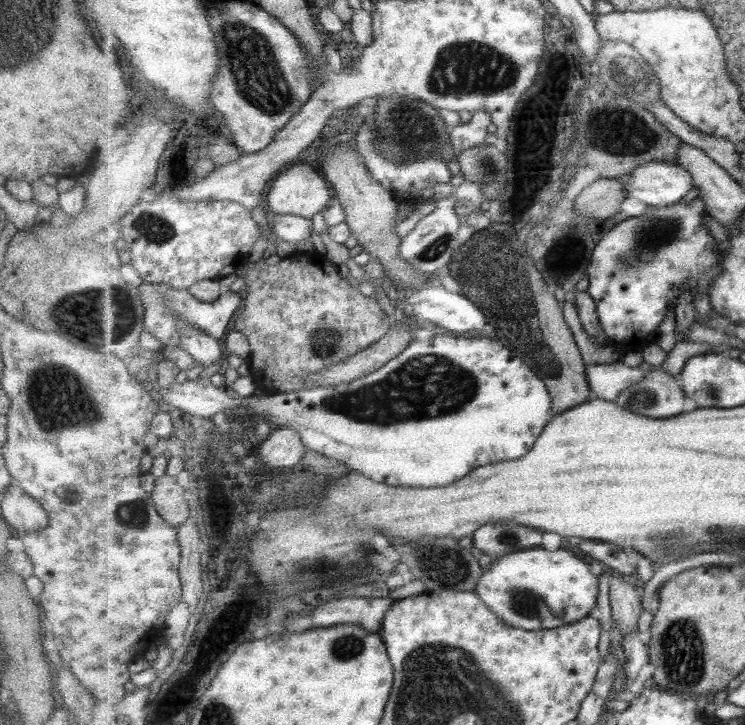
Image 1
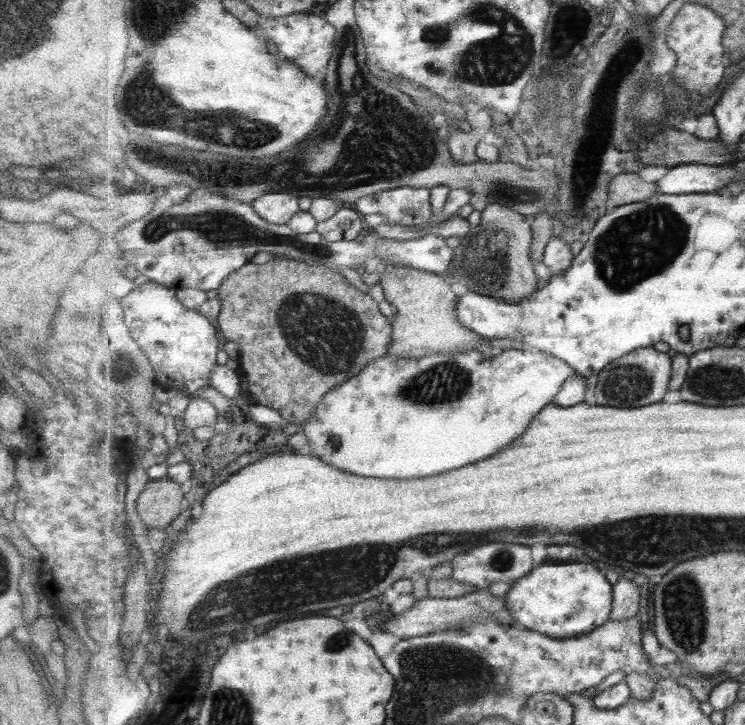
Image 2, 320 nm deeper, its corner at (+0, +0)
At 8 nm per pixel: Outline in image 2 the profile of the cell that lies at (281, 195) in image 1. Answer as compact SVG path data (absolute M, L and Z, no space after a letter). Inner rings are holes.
M268 193L252 204L267 222L275 225L287 225L299 210L299 196L289 193Z

